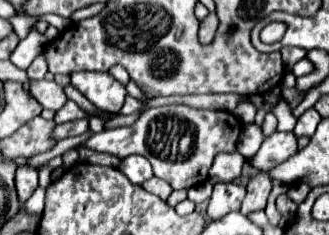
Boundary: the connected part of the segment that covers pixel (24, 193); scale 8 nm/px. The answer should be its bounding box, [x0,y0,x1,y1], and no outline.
[16,166,38,206]

